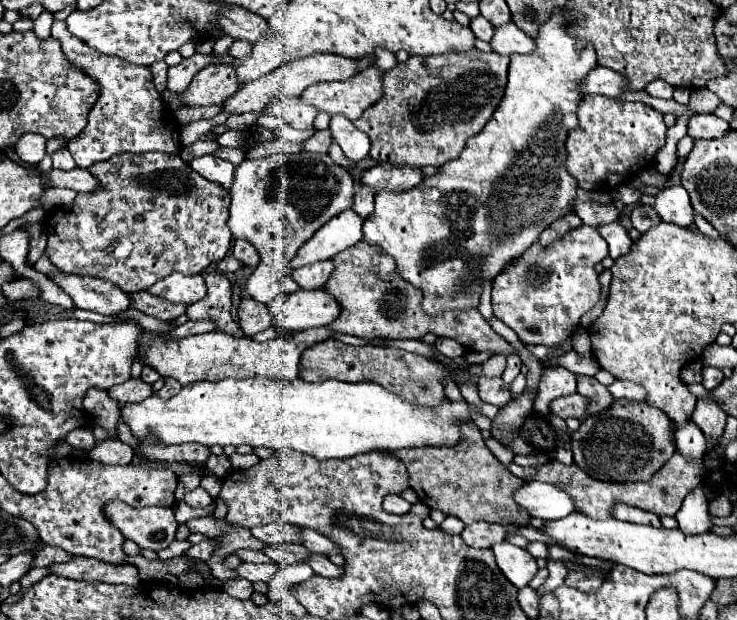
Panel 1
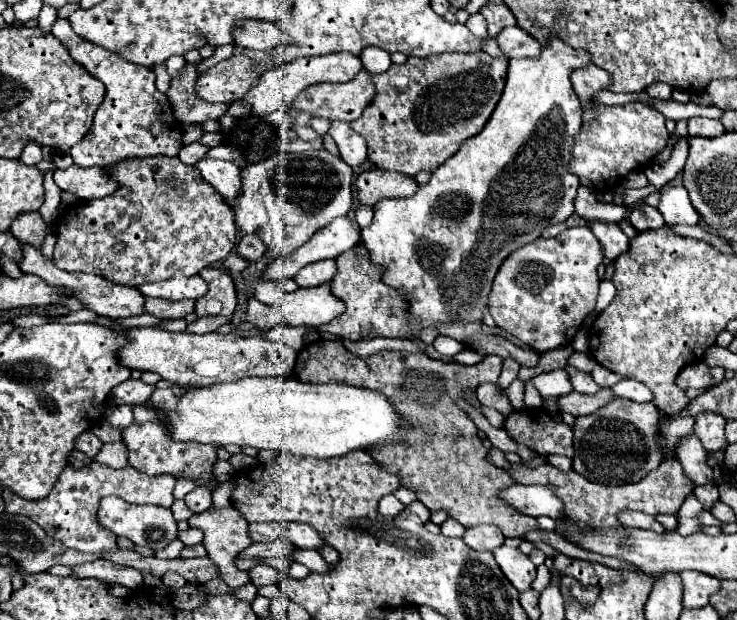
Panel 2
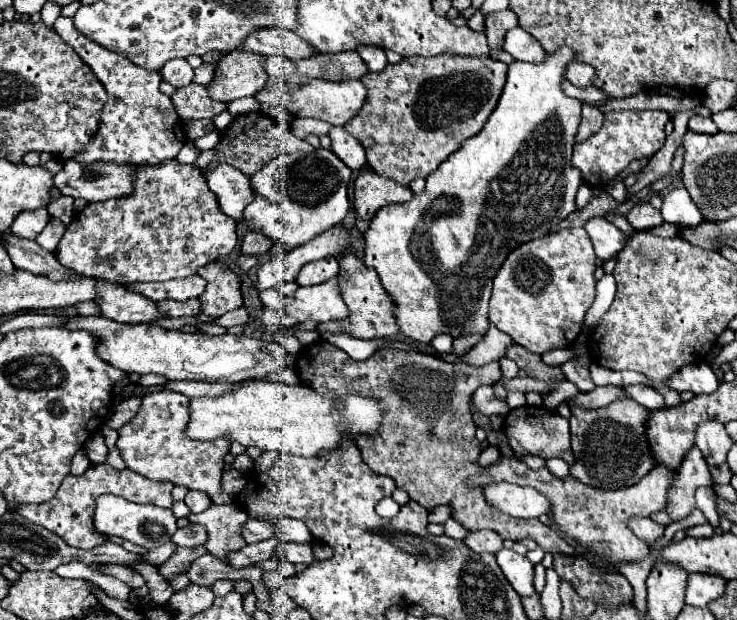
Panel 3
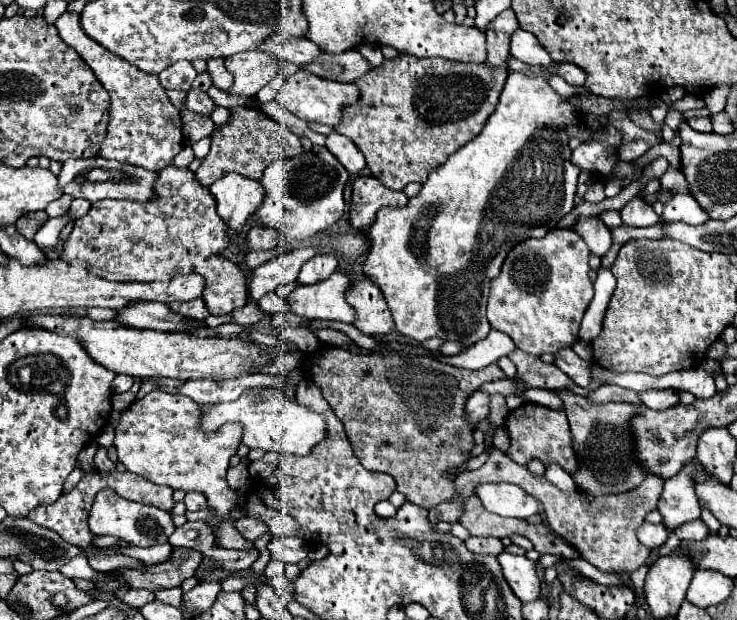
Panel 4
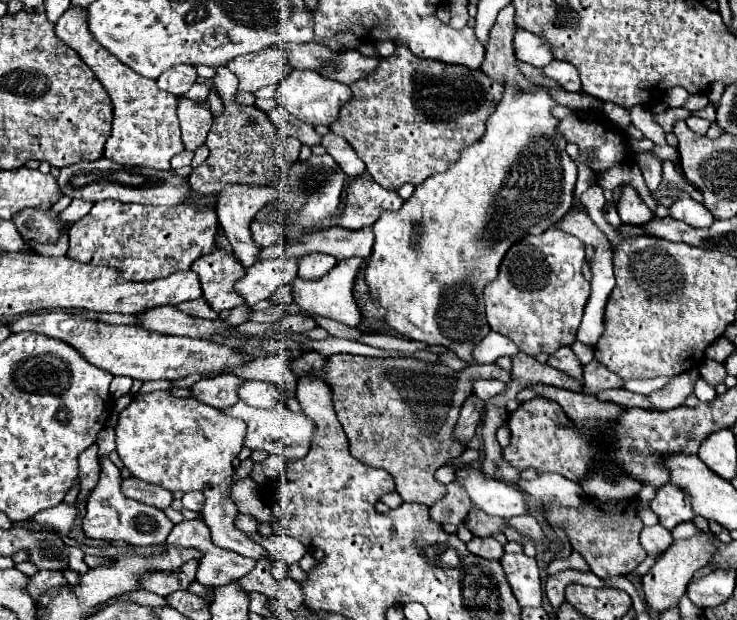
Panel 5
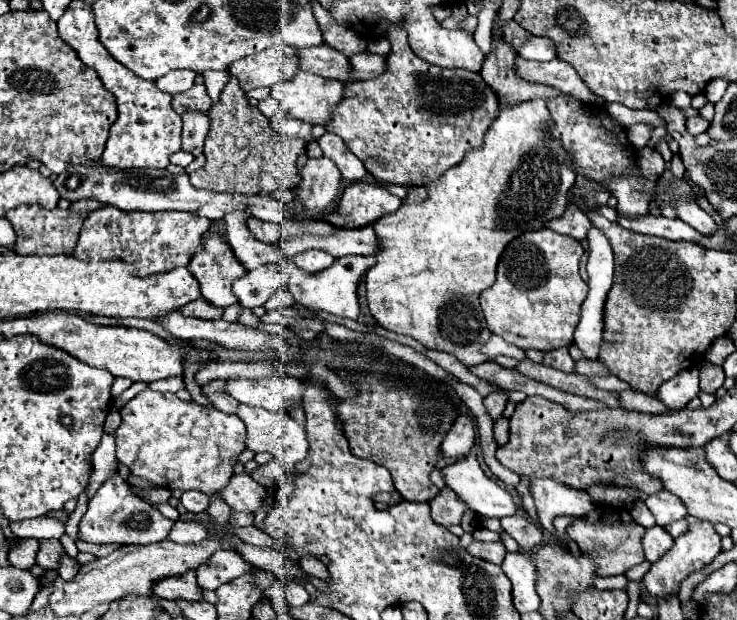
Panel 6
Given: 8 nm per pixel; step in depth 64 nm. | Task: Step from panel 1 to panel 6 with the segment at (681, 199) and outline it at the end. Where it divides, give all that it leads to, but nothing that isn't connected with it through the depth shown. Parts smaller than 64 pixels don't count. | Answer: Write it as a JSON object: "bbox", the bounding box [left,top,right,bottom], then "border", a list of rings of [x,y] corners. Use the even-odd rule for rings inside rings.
{"bbox":[676,202,716,234],"border":[[[680,202],[676,206],[676,214],[680,220],[684,220],[702,234],[712,234],[716,230],[714,218],[706,210],[702,210],[696,202]]]}

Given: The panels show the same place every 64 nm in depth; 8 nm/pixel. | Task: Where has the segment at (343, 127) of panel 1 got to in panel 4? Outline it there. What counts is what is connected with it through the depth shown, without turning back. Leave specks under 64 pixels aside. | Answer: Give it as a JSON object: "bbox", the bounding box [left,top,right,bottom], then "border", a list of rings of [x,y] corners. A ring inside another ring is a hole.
{"bbox":[326,130,366,174],"border":[[[332,130],[328,136],[326,136],[326,148],[340,160],[340,164],[352,172],[352,174],[358,174],[364,170],[366,166],[366,160],[364,160],[364,154],[356,148],[356,144],[352,144],[352,140],[348,140],[348,136],[342,136],[340,132]]]}

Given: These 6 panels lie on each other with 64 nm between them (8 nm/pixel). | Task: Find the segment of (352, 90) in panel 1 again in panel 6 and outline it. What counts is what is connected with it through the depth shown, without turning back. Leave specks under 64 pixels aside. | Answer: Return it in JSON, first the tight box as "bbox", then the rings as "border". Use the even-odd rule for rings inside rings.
{"bbox":[272,70,344,124],"border":[[[298,70],[294,78],[290,80],[282,80],[272,88],[272,96],[280,102],[280,108],[298,118],[304,120],[308,124],[328,124],[328,120],[332,118],[332,112],[336,108],[336,104],[344,98],[344,84],[338,80],[326,80],[322,76],[316,76],[312,72],[302,72]]]}

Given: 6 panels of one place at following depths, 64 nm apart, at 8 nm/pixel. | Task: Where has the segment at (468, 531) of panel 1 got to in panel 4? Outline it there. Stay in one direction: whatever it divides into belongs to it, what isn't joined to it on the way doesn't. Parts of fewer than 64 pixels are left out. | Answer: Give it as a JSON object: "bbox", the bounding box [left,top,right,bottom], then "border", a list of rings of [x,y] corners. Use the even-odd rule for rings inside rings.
{"bbox":[466,536,504,556],"border":[[[470,536],[466,540],[466,546],[474,554],[492,554],[492,556],[498,556],[504,550],[504,544],[496,536]]]}

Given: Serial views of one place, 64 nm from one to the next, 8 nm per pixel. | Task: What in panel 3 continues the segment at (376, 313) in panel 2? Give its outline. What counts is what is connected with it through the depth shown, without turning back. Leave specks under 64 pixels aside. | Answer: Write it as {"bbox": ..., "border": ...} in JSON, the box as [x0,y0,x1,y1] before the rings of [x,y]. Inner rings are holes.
{"bbox":[318,254,400,338],"border":[[[346,254],[338,260],[340,264],[340,272],[338,272],[338,284],[340,284],[340,294],[342,300],[346,302],[350,316],[344,320],[334,320],[334,322],[326,322],[318,326],[318,332],[334,332],[334,334],[350,334],[352,338],[388,338],[388,336],[398,336],[400,328],[396,324],[396,314],[394,314],[394,300],[390,300],[388,292],[384,290],[384,286],[380,284],[380,278],[376,272],[372,272],[372,268],[368,268],[362,260],[362,256],[356,254]]]}

